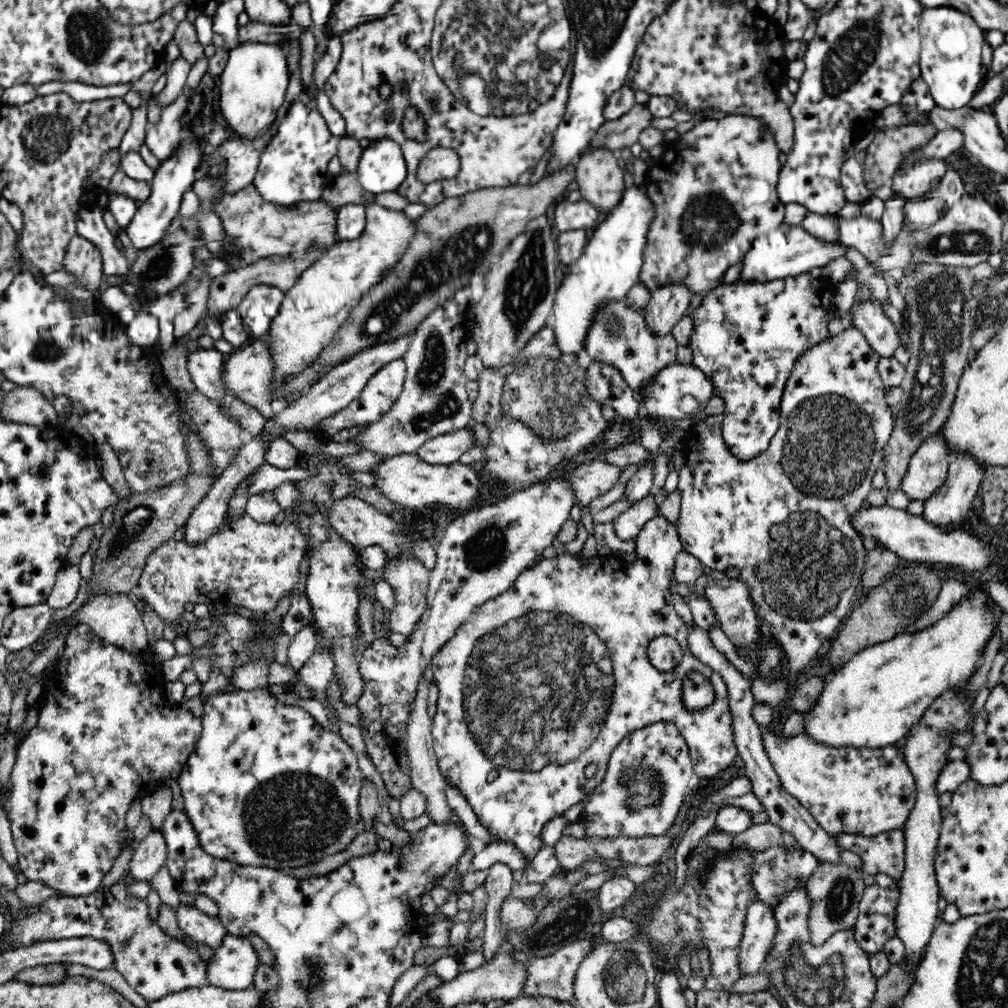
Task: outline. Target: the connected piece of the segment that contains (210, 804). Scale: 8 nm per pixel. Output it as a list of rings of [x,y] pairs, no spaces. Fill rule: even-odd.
[[[268,686],[254,690],[237,689],[233,693],[211,695],[203,701],[202,733],[194,752],[186,759],[179,772],[177,782],[181,788],[181,797],[184,800],[183,810],[198,834],[200,846],[206,854],[222,860],[229,860],[243,866],[265,867],[283,871],[284,868],[307,867],[313,862],[322,860],[325,856],[336,854],[348,848],[350,842],[358,835],[362,818],[359,815],[359,796],[364,775],[358,767],[358,758],[354,750],[344,742],[339,734],[324,729],[304,708],[298,705],[288,705],[272,695]],[[270,780],[300,780],[300,782],[270,782]]]

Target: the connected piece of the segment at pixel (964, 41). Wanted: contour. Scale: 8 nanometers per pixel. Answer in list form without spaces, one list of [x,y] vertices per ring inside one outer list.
[[[938,6],[922,11],[919,31],[921,77],[928,85],[935,104],[947,110],[958,110],[968,105],[983,85],[981,54],[984,30],[968,13],[954,7]]]

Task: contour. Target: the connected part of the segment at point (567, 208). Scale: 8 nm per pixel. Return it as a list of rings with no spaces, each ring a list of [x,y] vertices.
[[[566,197],[559,199],[554,205],[554,230],[560,233],[570,230],[587,229],[596,224],[598,211],[590,204],[590,201],[581,199],[570,202]]]

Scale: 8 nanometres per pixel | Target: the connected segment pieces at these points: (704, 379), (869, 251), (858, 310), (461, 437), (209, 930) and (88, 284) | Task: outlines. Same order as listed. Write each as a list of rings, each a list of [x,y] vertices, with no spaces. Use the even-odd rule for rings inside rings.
[[[676,362],[662,368],[646,383],[640,394],[639,408],[642,414],[653,418],[691,419],[698,411],[704,410],[706,403],[713,398],[714,384],[701,370],[693,364],[686,366]]]
[[[860,215],[856,219],[844,220],[834,217],[840,225],[845,245],[853,245],[870,261],[870,264],[878,260],[878,241],[882,237],[883,228],[881,219],[874,220]]]
[[[858,298],[852,303],[852,326],[862,332],[870,346],[881,357],[894,357],[902,334],[884,314],[879,300],[861,300],[862,298]]]
[[[469,424],[454,432],[428,439],[415,452],[426,464],[450,465],[458,463],[458,458],[471,448],[484,448],[484,442],[478,440]]]
[[[185,904],[174,908],[179,927],[194,942],[201,942],[210,948],[218,948],[229,930],[217,916],[209,916],[199,911],[194,904]]]
[[[76,234],[70,240],[62,269],[93,294],[94,290],[101,286],[102,262],[101,253],[95,245]]]

